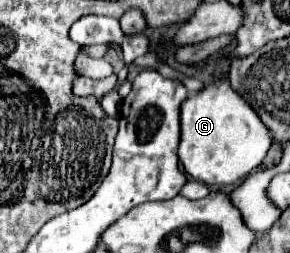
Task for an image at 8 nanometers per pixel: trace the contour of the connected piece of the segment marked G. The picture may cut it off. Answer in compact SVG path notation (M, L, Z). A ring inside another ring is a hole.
M226 74L204 86L198 94L188 96L180 106L178 158L184 164L184 170L206 186L228 186L242 180L262 164L270 146L270 130L256 110L232 90Z

